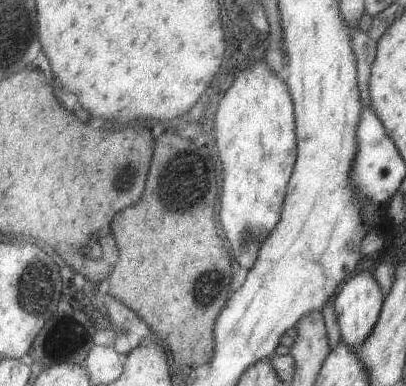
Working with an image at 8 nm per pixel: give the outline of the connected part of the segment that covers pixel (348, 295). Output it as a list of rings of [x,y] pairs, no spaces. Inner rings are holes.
[[[368,270],[356,272],[356,275],[348,278],[341,287],[333,301],[333,314],[339,329],[339,340],[342,340],[350,350],[357,352],[378,320],[384,296],[382,296],[382,290],[376,284],[372,272],[368,272]]]

